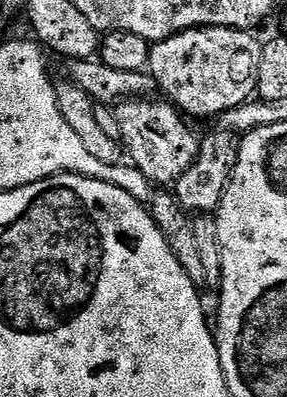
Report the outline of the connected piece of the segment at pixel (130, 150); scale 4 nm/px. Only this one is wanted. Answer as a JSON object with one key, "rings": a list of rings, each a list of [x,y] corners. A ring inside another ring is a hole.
{"rings":[[[151,96],[124,98],[114,107],[114,112],[118,139],[130,165],[136,166],[153,184],[167,188],[187,171],[189,164],[193,164],[200,139],[187,127],[188,119],[180,111],[166,100],[158,101],[154,102]]]}

